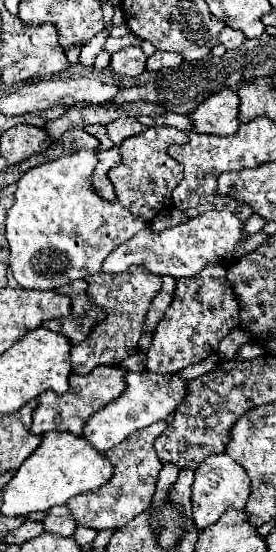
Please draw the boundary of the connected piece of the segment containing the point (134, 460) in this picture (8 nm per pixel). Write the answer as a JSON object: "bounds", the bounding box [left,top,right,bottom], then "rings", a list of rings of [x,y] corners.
{"bounds":[68,421,168,531],"rings":[[[166,421],[154,423],[146,429],[140,429],[138,433],[132,433],[130,437],[126,437],[126,441],[122,441],[118,447],[106,451],[106,455],[110,457],[110,461],[114,463],[114,477],[102,485],[96,491],[90,493],[82,493],[78,497],[72,497],[68,501],[70,511],[74,515],[74,519],[80,525],[92,527],[96,531],[102,529],[120,529],[124,525],[128,525],[136,515],[140,515],[142,511],[146,511],[146,507],[152,501],[152,495],[156,491],[156,481],[158,481],[158,473],[162,469],[162,463],[154,451],[154,441],[156,437],[168,427]]]}

